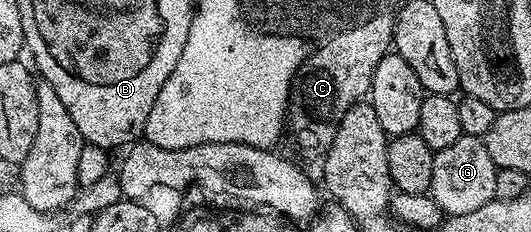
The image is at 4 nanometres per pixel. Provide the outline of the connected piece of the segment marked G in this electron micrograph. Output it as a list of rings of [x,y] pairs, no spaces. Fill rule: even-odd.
[[[460,135],[454,145],[446,145],[446,149],[434,154],[434,174],[430,177],[430,189],[428,194],[444,210],[445,216],[471,213],[479,209],[492,199],[496,198],[494,181],[496,180],[497,168],[486,149],[483,138],[474,135]]]

